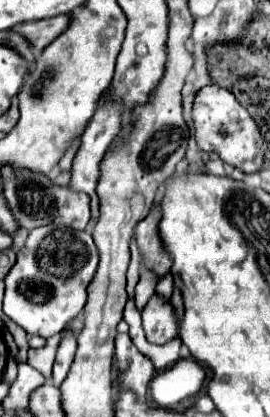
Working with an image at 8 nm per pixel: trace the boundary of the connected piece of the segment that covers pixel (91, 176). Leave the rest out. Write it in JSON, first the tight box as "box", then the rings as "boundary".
{"box":[70,102,120,221],"boundary":[[[98,102],[98,110],[96,110],[94,118],[90,120],[86,132],[82,134],[82,140],[80,140],[82,144],[80,144],[78,152],[76,152],[72,168],[70,168],[70,174],[72,174],[70,188],[78,190],[78,192],[86,192],[90,196],[91,221],[95,220],[100,214],[99,197],[96,192],[96,186],[100,178],[100,160],[104,158],[104,152],[106,152],[110,140],[118,132],[118,122],[120,122],[120,108],[112,106],[108,102]]]}

